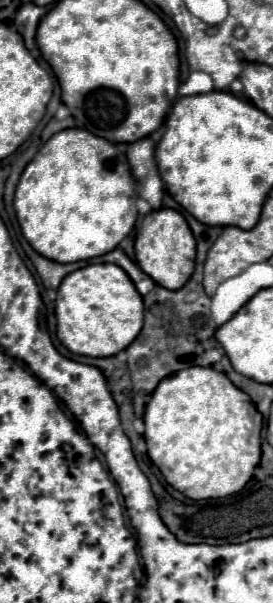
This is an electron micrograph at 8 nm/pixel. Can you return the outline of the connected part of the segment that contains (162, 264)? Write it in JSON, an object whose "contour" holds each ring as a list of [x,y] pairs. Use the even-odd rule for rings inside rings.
{"contour":[[[171,208],[149,212],[143,218],[137,238],[135,238],[135,258],[137,258],[139,268],[147,276],[151,276],[159,286],[167,290],[183,288],[195,268],[195,238],[183,214]]]}

